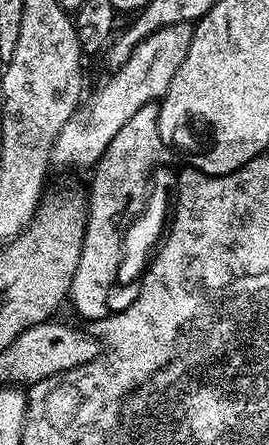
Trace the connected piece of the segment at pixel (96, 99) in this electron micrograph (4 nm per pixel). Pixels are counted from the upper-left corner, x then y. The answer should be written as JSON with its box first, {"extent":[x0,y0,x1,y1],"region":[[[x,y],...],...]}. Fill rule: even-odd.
{"extent":[50,23,194,170],"region":[[[187,23],[164,27],[141,41],[132,55],[128,55],[128,63],[113,70],[110,78],[91,95],[90,102],[88,97],[85,104],[70,116],[68,123],[64,123],[50,152],[51,162],[55,166],[67,165],[70,169],[89,170],[97,165],[116,131],[120,131],[120,127],[124,127],[140,107],[157,102],[166,94],[172,75],[180,71],[180,63],[184,63],[184,55],[188,55],[193,34],[194,25]]]}

